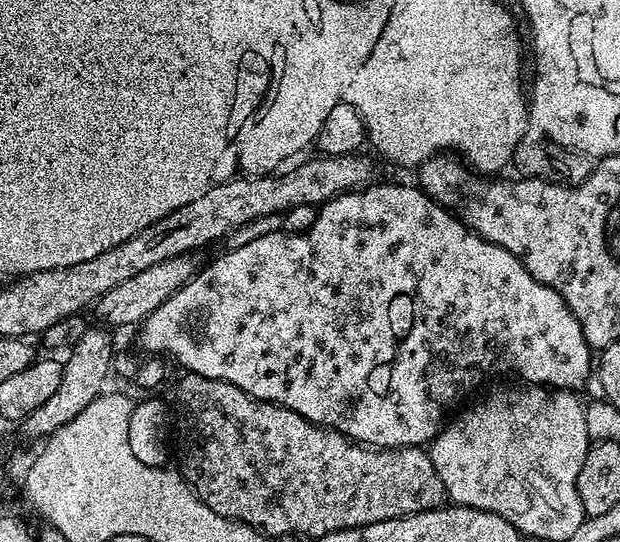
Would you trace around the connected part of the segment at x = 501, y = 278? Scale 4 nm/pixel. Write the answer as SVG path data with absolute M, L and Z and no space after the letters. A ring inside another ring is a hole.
M372 182L363 190L344 192L340 196L336 196L332 200L319 205L314 226L310 226L308 232L289 234L281 231L268 233L263 235L262 238L257 238L254 242L248 242L245 245L237 243L229 252L222 253L213 264L208 264L205 268L203 265L188 284L182 285L173 296L166 298L166 302L162 302L162 306L158 306L158 310L154 310L148 316L144 317L138 328L138 331L140 331L140 344L148 351L146 352L148 354L159 354L164 358L173 356L184 367L182 369L185 373L204 375L206 378L220 379L222 382L233 383L234 386L240 387L242 391L250 394L256 400L264 400L268 404L282 404L285 408L302 414L302 418L306 418L311 424L319 424L321 428L331 428L332 431L340 432L342 435L347 436L348 439L356 441L357 444L373 448L414 448L427 445L435 438L436 433L440 431L442 425L445 423L446 415L444 416L444 408L450 407L459 396L466 395L471 388L478 387L487 376L492 376L495 372L513 372L514 375L521 376L524 379L521 381L528 386L580 390L580 387L587 382L588 375L591 372L593 375L594 352L593 349L588 347L586 338L582 334L582 326L578 322L578 318L574 318L570 306L566 306L566 302L553 288L535 280L526 270L526 266L522 266L522 262L518 262L518 258L514 258L514 254L510 254L510 250L484 240L481 236L476 235L463 220L457 218L453 213L452 217L448 212L451 211L445 205L431 200L419 187L413 186L411 188L408 184L375 184L375 182Z

